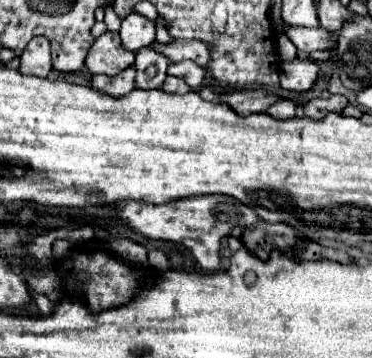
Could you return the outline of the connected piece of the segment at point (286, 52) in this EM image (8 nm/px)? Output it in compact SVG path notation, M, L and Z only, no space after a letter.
M279 33L279 35L277 35L277 49L279 49L279 57L281 57L283 61L293 59L293 57L297 55L295 45L289 41L289 37L287 37L285 33Z

